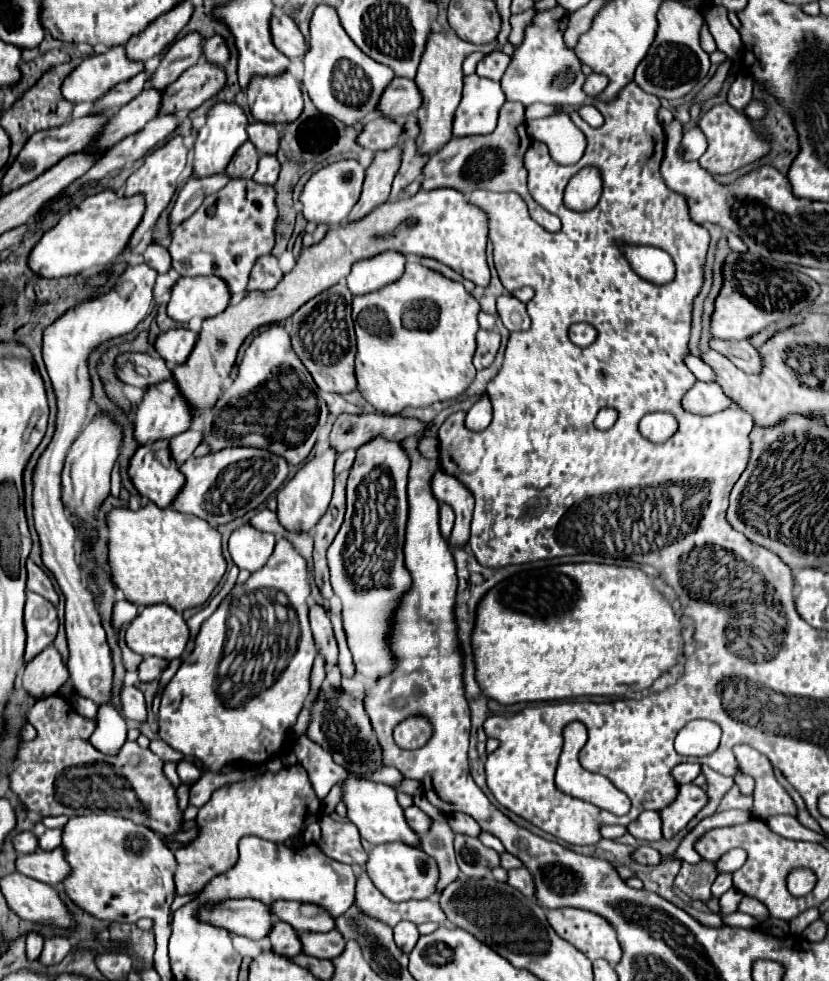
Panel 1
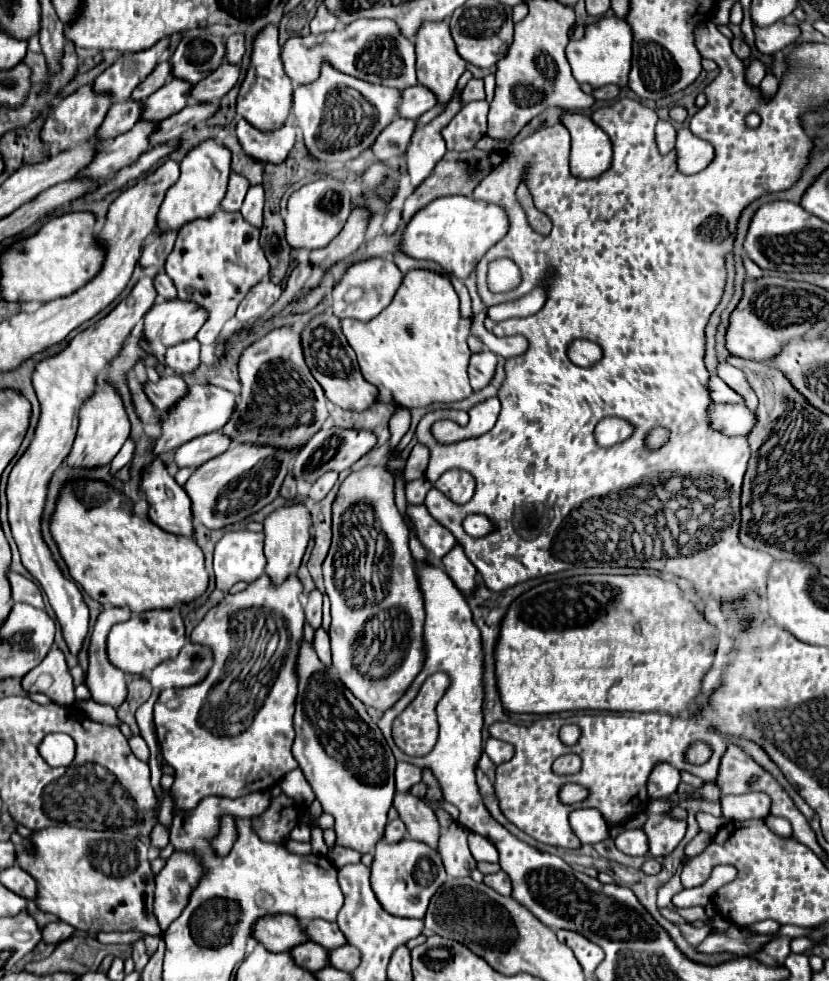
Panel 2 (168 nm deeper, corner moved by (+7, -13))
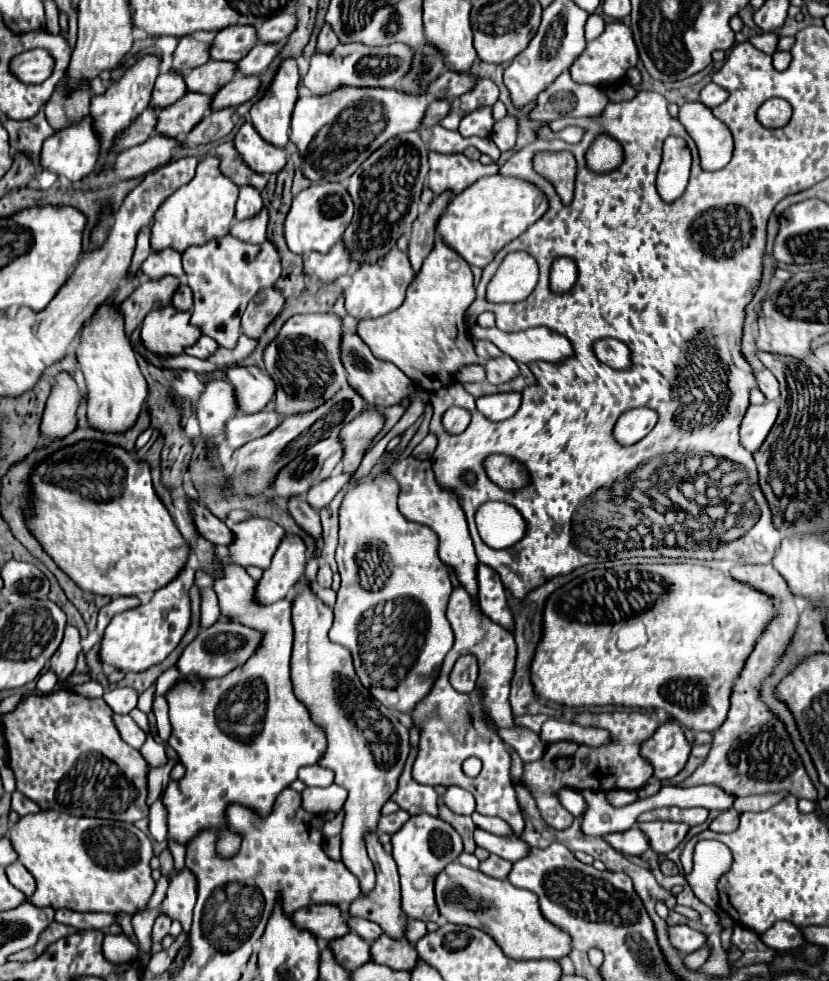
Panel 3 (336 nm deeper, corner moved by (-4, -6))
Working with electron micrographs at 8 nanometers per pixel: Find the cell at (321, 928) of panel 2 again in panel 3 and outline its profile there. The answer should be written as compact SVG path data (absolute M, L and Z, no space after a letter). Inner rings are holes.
M350 917L348 919L348 925L352 925L352 931L358 933L360 937L364 937L366 941L376 941L384 933L378 923L368 921L368 919L362 919L362 917Z

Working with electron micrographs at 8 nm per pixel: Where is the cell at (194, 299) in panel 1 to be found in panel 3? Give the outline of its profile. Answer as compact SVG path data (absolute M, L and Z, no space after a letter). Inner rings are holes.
M172 305L148 313L140 329L144 347L160 357L184 353L184 349L192 347L200 335L200 329L190 323L190 313L180 313L178 309L172 309Z

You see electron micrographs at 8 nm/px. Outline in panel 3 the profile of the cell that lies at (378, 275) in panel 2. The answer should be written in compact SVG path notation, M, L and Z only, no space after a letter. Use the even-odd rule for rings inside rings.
M392 249L384 261L376 261L376 265L362 265L354 275L352 275L352 285L344 291L346 297L346 311L360 319L376 319L382 317L394 309L398 309L404 303L406 289L410 281L414 279L414 271L410 267L410 261L406 253L400 249Z

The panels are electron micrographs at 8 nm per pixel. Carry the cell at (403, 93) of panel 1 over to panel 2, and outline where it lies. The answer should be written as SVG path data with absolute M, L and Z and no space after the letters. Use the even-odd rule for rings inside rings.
M421 84L411 86L401 92L401 104L399 104L399 116L407 120L417 120L423 112L431 110L435 106L435 96L427 88L421 88Z

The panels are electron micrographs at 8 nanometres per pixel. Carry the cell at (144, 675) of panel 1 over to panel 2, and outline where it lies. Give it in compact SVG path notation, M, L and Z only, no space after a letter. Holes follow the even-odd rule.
M187 642L185 648L181 648L177 660L165 660L165 664L153 668L153 672L149 674L149 682L155 690L185 688L205 678L211 660L213 658L209 648L201 648L197 644Z

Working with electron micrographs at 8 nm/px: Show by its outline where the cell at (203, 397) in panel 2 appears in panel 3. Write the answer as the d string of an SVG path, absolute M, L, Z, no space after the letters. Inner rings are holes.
M230 367L228 381L236 389L240 411L258 413L262 411L276 393L276 383L260 367Z

